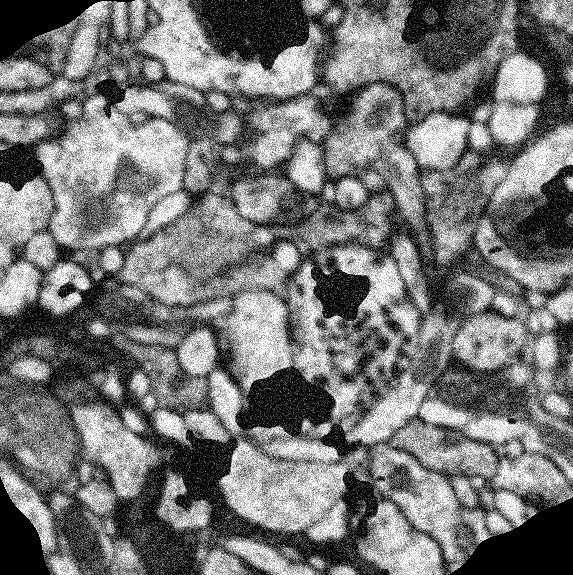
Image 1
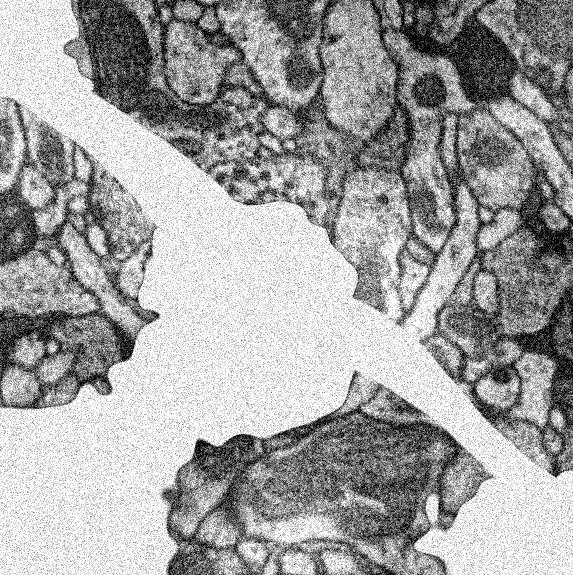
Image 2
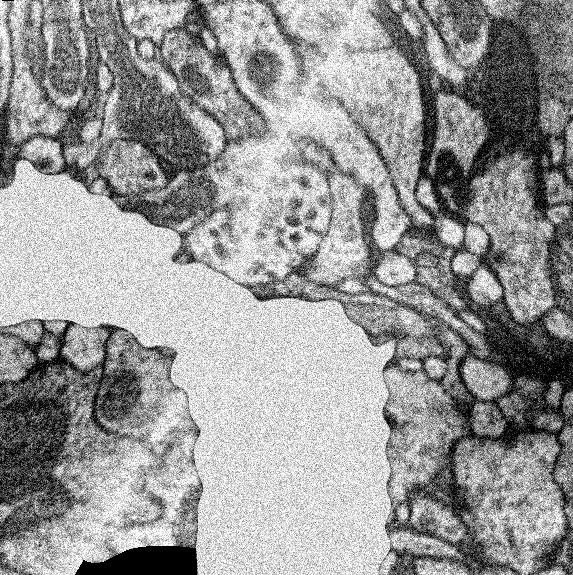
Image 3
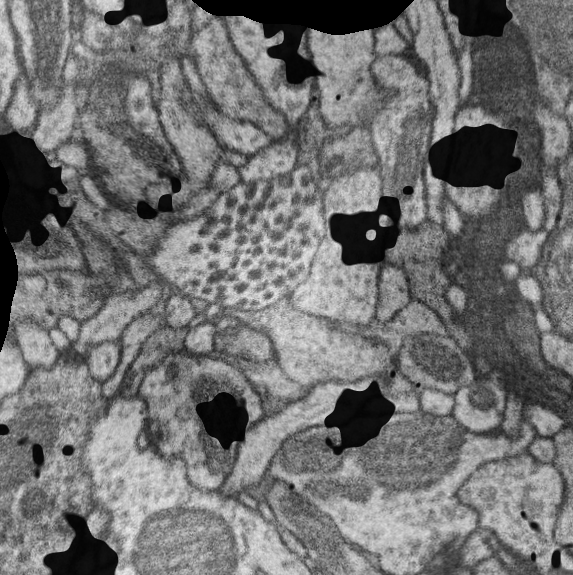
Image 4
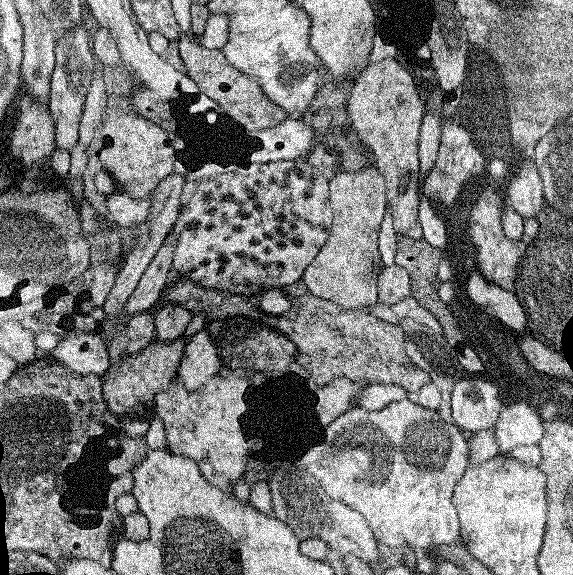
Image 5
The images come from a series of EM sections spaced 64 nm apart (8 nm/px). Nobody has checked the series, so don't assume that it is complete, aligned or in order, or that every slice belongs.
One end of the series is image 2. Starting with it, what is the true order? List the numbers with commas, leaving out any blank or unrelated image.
2, 4, 5, 1, 3

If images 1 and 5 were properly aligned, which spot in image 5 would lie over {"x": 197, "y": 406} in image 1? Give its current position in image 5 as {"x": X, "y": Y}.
{"x": 407, "y": 241}

